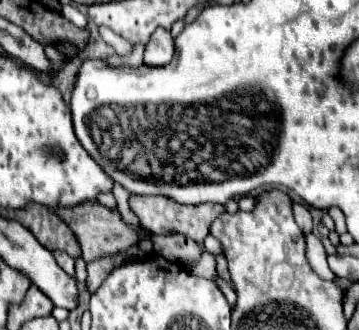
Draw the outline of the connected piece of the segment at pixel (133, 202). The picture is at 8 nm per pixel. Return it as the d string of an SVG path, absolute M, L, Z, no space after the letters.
M130 195L130 211L138 217L140 225L144 229L148 229L150 233L182 233L186 237L192 237L196 243L202 243L204 237L208 235L208 229L210 229L210 223L220 215L224 213L224 207L222 205L212 205L212 203L206 203L206 205L182 205L182 203L176 203L172 201L170 197L160 197L160 195Z

